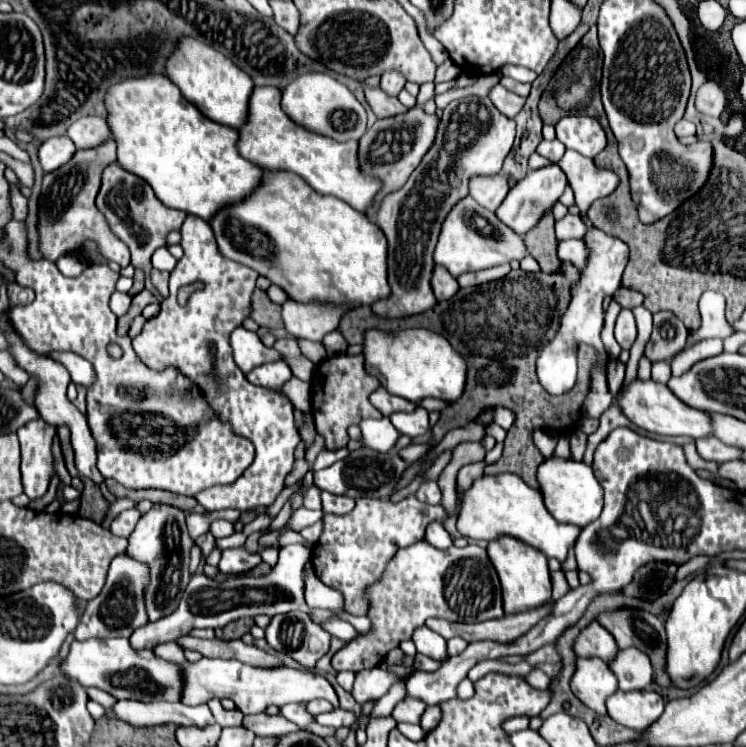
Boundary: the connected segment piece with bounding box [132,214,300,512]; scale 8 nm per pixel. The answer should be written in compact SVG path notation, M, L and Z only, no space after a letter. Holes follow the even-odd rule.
M188 214L180 232L184 256L170 274L170 296L160 304L158 316L144 324L142 332L132 340L132 346L138 358L154 370L176 366L184 376L202 388L210 406L220 414L220 418L230 422L236 434L250 438L256 446L256 460L238 480L234 480L234 484L206 488L194 498L206 510L238 508L246 512L254 506L270 506L284 488L286 474L292 470L294 448L298 446L300 436L294 428L290 400L280 390L250 384L232 358L230 334L234 328L242 326L252 312L250 298L256 288L258 272L224 258L206 220ZM196 280L204 282L204 288L194 292L186 306L180 306L176 302L178 288Z

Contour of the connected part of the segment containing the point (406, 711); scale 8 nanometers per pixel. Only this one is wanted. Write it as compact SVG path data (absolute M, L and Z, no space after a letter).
M406 696L404 700L400 700L400 702L394 706L392 718L394 718L396 722L412 722L412 724L418 724L424 708L426 708L426 704L422 704L422 700L414 700L414 698Z

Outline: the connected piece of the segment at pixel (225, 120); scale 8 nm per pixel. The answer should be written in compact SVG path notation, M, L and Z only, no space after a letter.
M184 36L178 40L178 48L174 48L170 60L166 60L166 76L180 88L182 96L186 96L186 100L190 100L210 120L230 128L240 128L246 122L248 98L254 82L230 58L222 56L222 52Z

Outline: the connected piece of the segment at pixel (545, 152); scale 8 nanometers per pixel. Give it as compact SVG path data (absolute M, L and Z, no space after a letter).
M542 140L540 146L538 146L538 154L544 156L544 158L548 158L552 164L556 164L558 160L562 160L564 150L566 150L566 148L564 148L564 144L562 144L560 140L552 140L552 142Z

